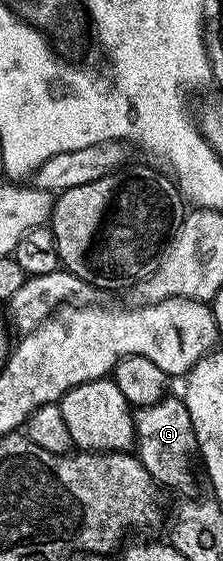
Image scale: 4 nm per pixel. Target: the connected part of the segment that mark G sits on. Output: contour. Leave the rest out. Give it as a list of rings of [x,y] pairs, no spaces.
[[[166,397],[160,399],[155,405],[136,408],[133,424],[135,425],[135,454],[137,460],[147,469],[147,473],[153,479],[153,482],[162,488],[174,487],[177,491],[185,491],[193,483],[193,459],[195,463],[195,452],[197,449],[197,438],[195,429],[191,425],[191,413],[187,413],[187,405],[184,398]]]

